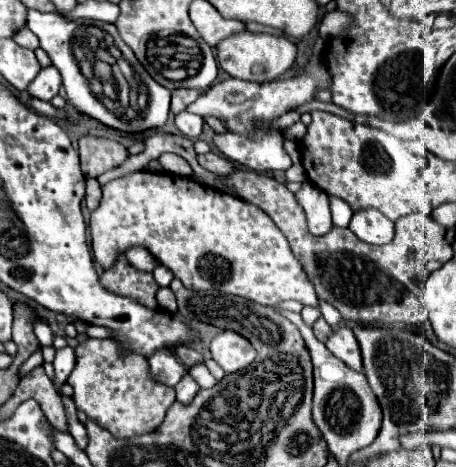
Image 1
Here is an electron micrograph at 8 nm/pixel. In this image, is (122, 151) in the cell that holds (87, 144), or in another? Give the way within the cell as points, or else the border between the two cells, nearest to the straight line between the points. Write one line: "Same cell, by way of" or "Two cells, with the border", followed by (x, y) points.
Same cell, by way of (105, 144)

